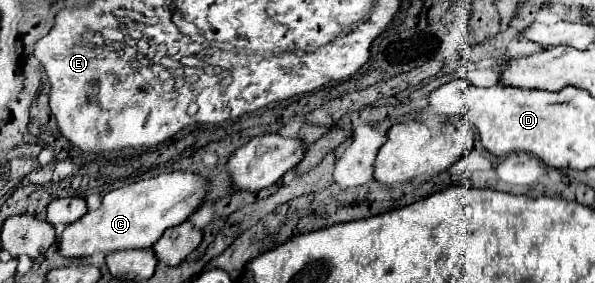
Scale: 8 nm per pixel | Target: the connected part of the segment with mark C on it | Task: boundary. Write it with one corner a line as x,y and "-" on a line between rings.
170,172
156,178
138,180
102,198
98,210
86,212
80,220
68,224
58,240
58,252
66,258
88,258
96,252
150,248
166,228
182,224
200,206
208,184
190,172

